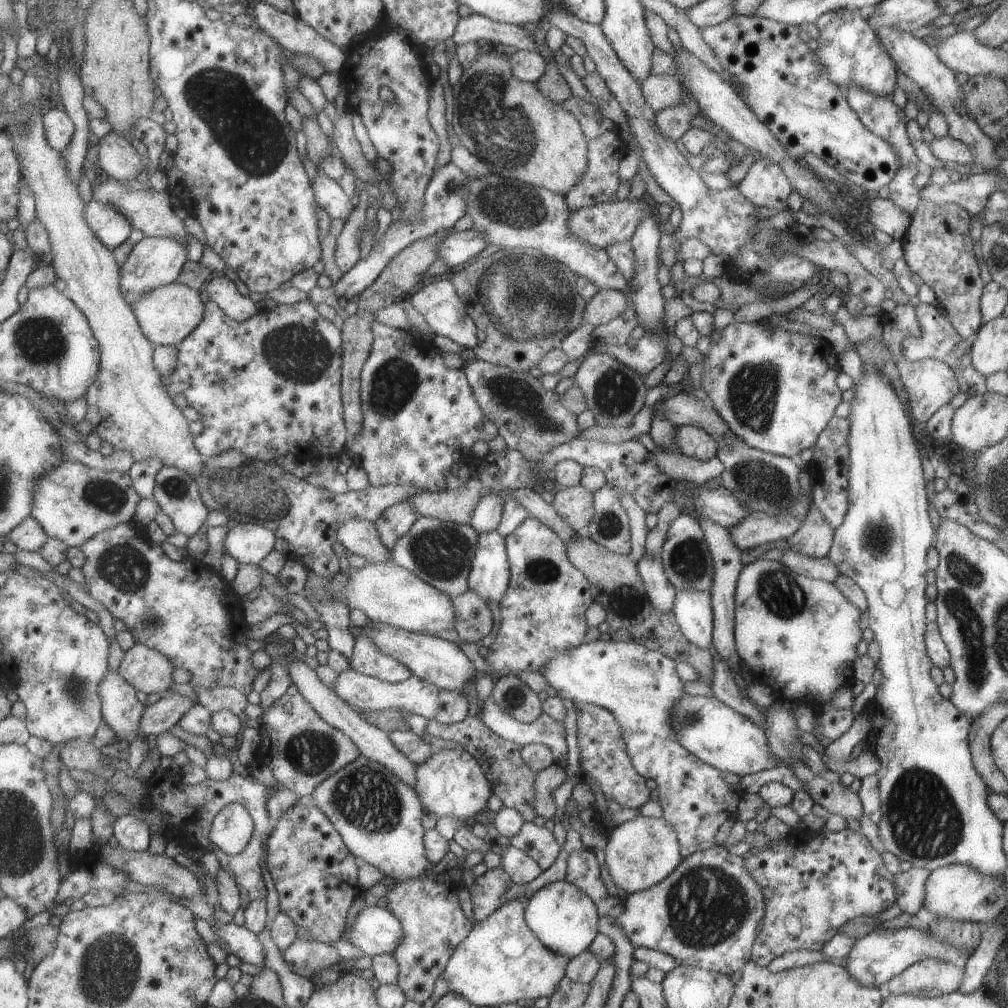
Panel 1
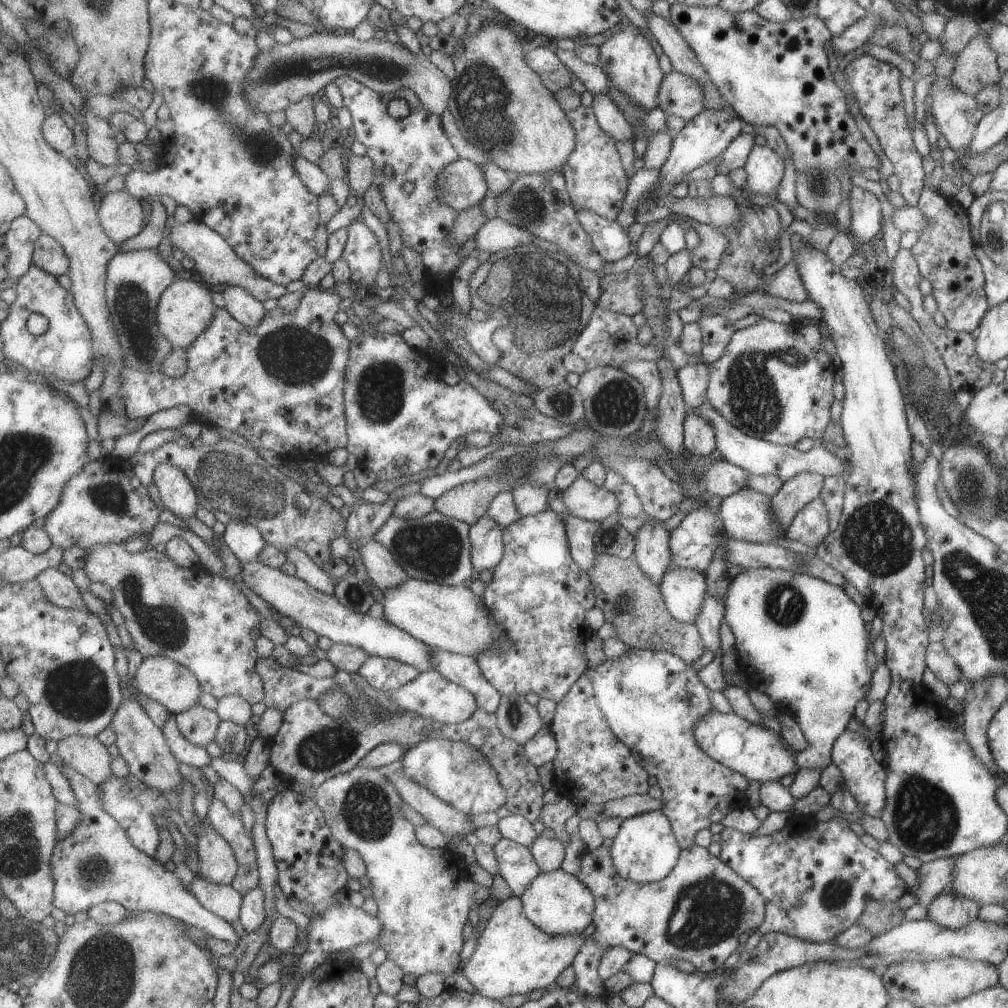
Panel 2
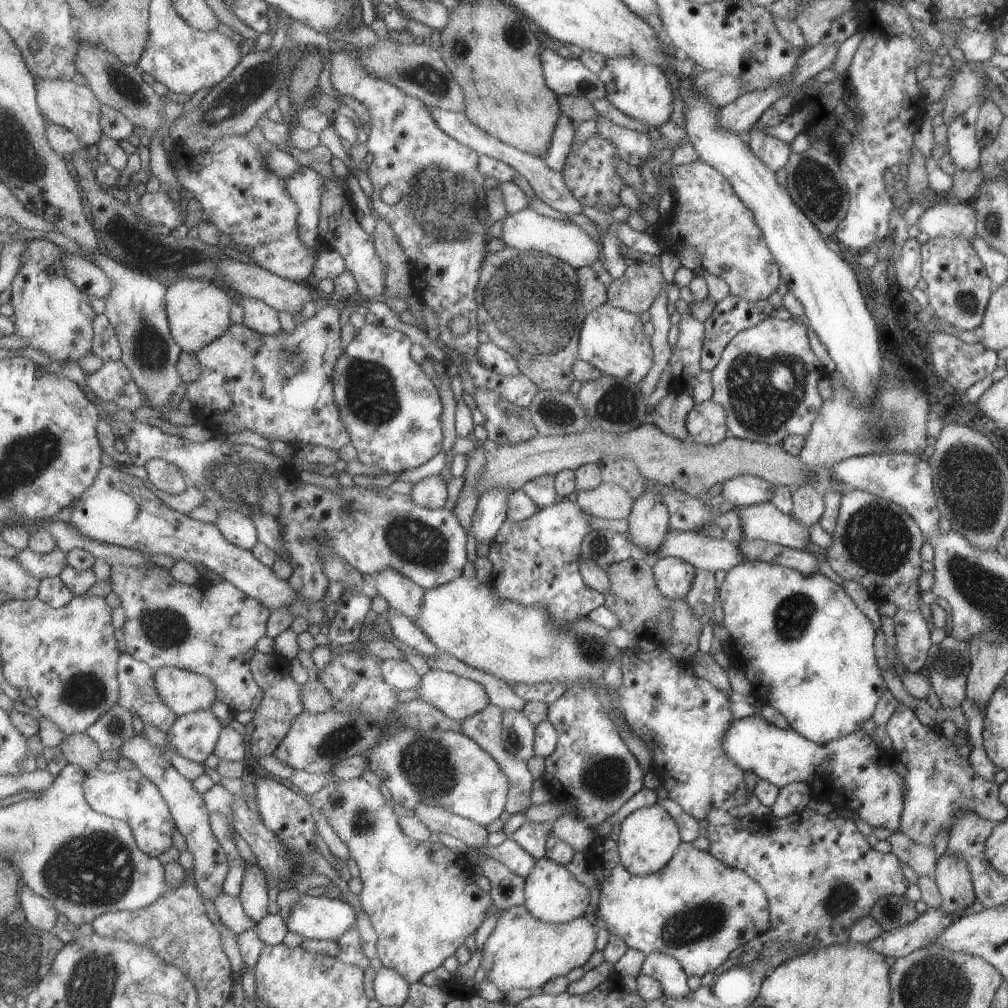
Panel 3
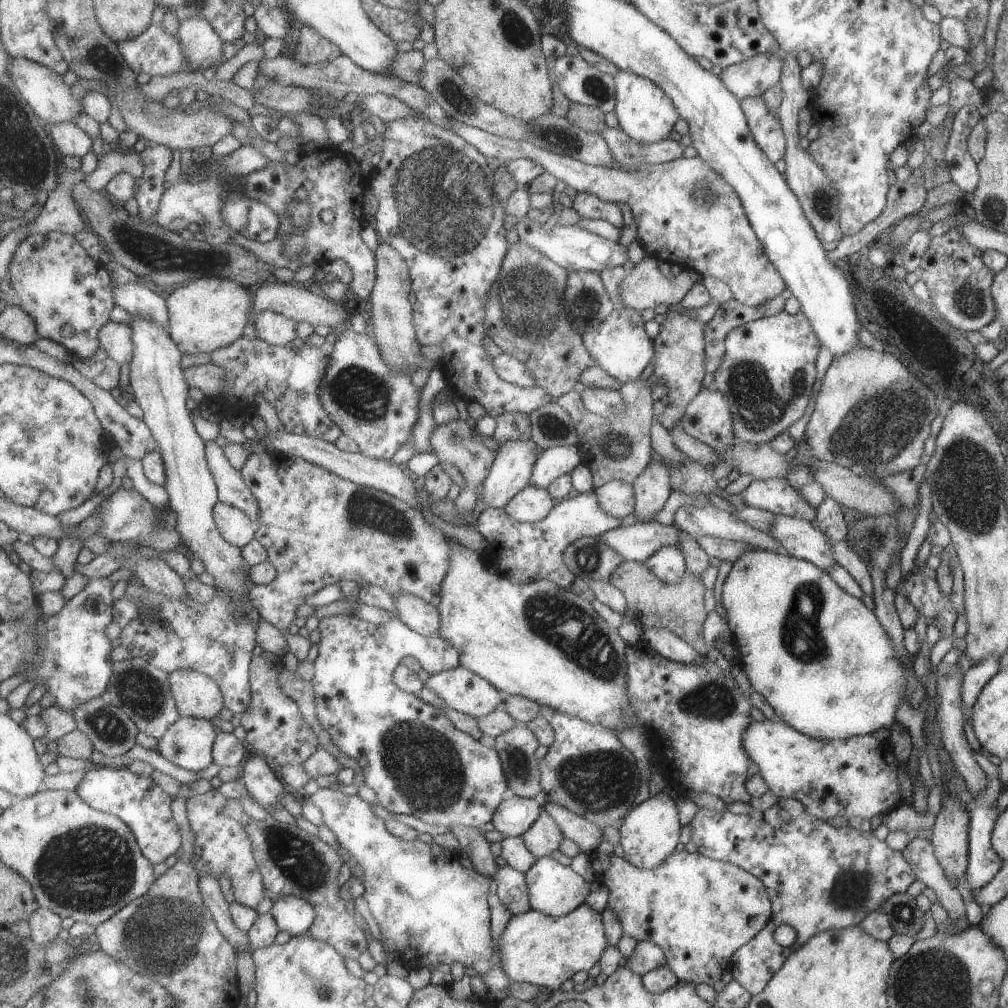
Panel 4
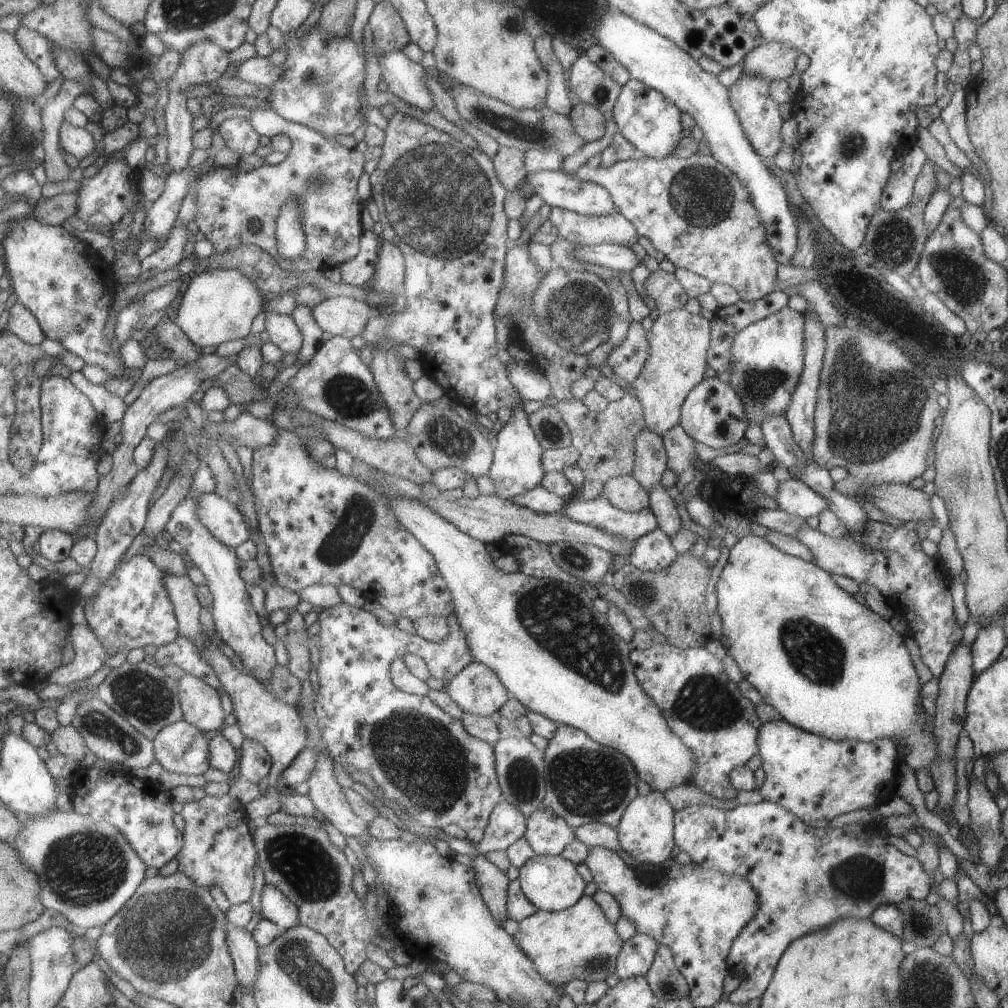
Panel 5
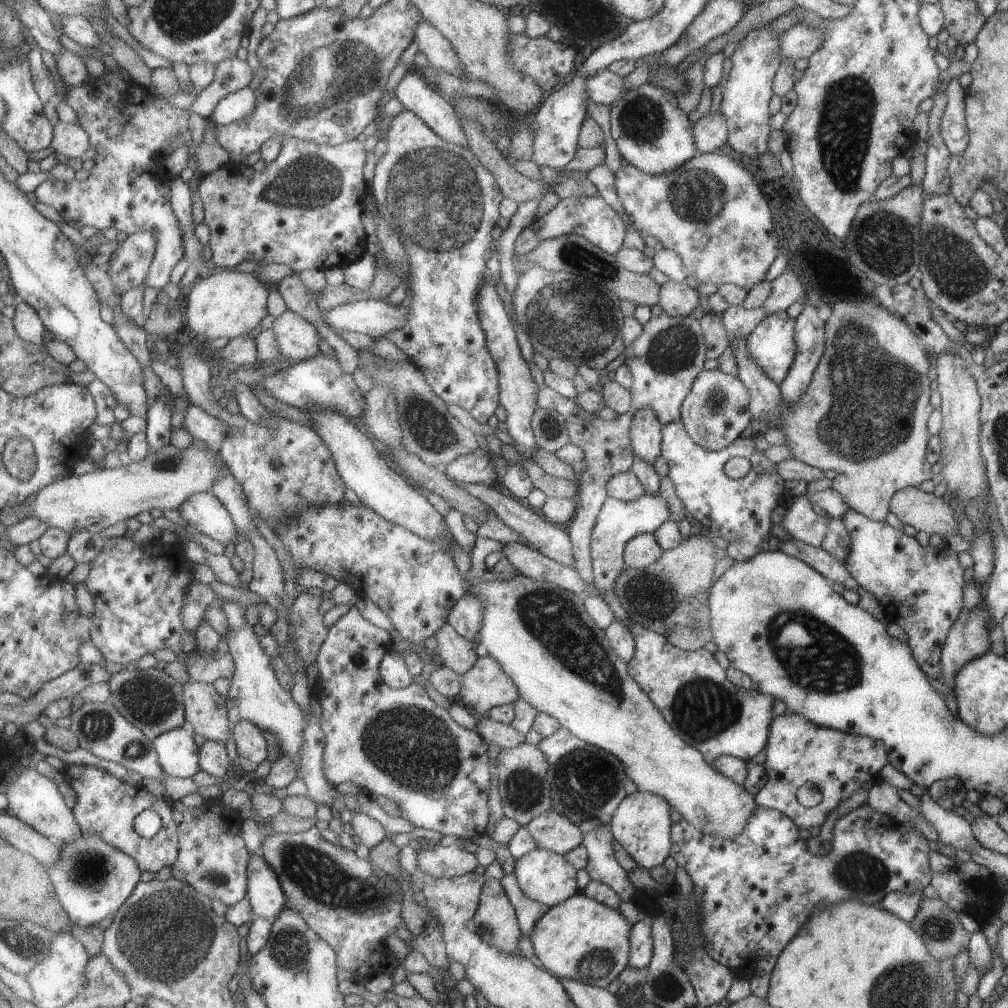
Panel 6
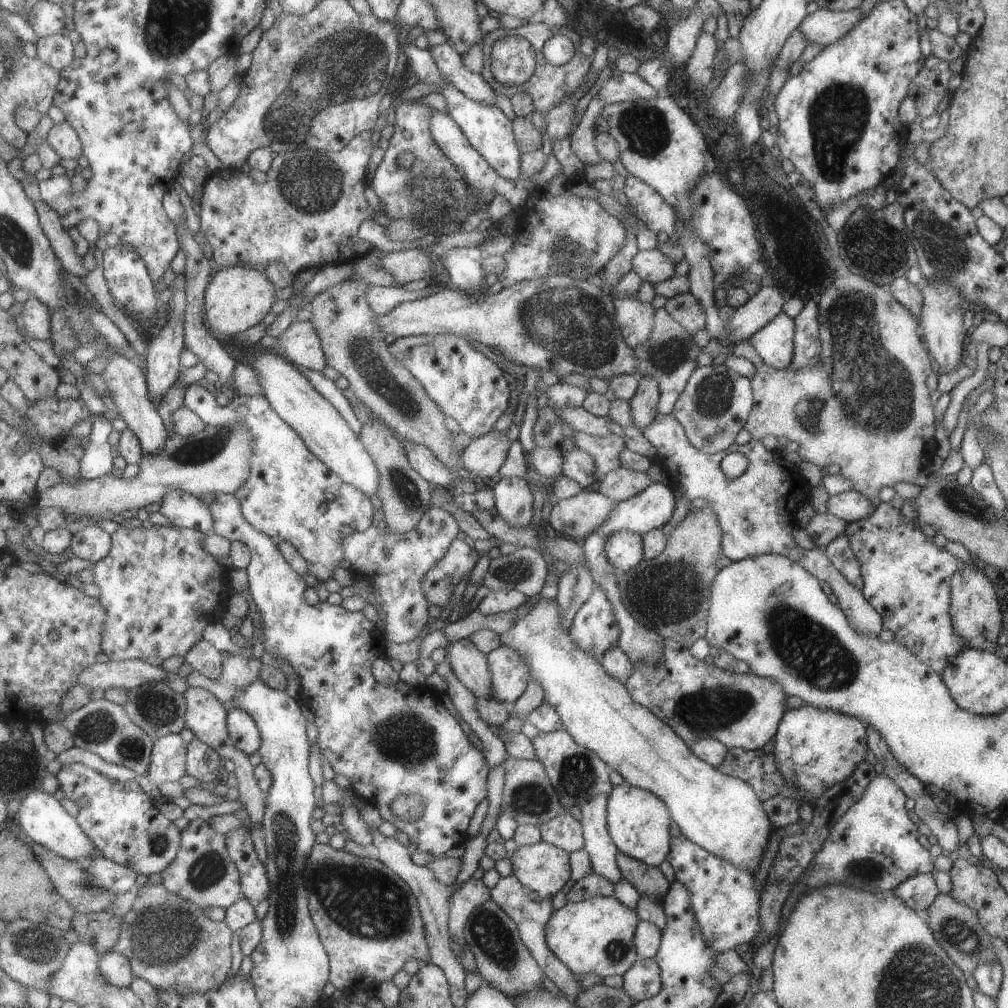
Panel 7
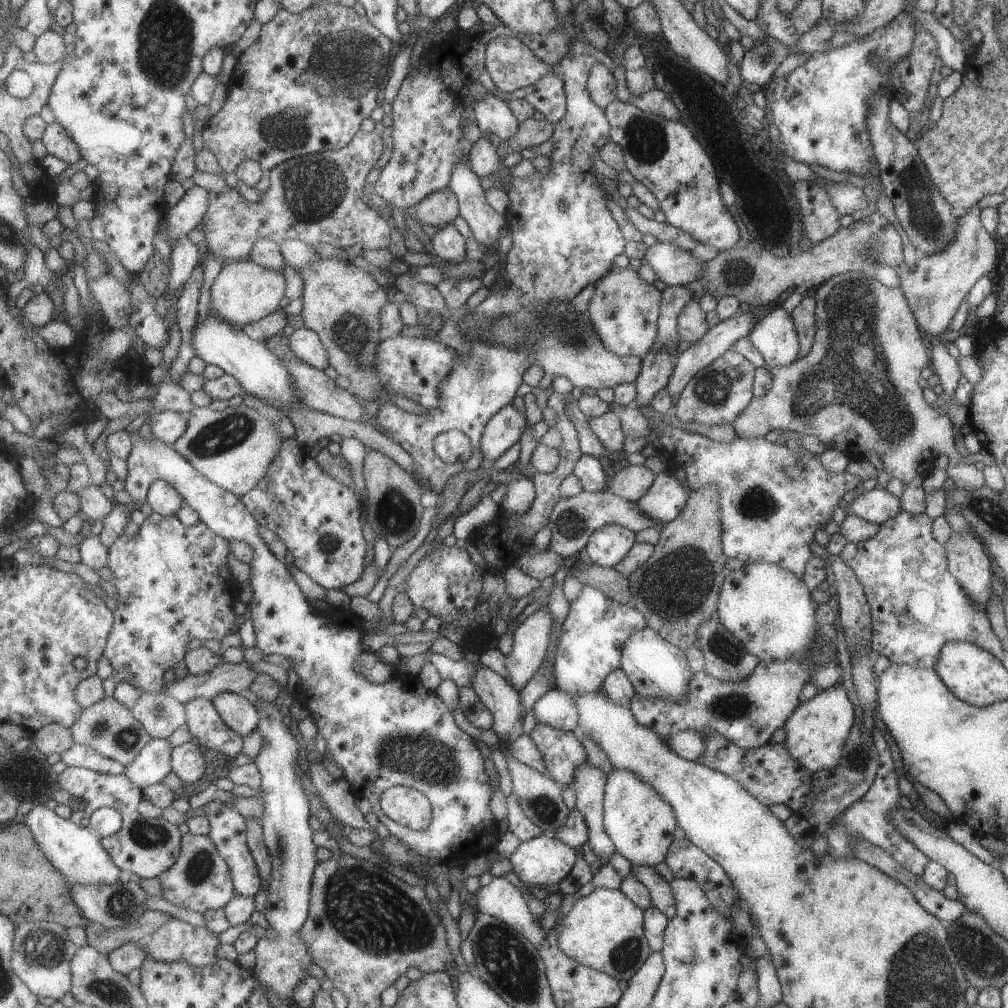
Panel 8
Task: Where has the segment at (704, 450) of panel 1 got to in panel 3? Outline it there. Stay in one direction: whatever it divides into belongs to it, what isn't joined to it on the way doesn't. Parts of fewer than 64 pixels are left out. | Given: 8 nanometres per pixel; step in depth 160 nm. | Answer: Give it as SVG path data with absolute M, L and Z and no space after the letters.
M713 399L695 403L685 415L685 428L693 443L716 445L727 435L726 414Z

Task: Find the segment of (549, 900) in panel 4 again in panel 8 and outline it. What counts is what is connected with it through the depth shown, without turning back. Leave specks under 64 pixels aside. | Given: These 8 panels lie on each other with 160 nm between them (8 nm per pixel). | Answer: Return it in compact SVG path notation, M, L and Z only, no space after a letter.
M544 834L533 840L520 843L518 849L508 857L514 872L521 882L528 887L547 887L548 884L559 885L575 867L575 848L557 840L552 834Z

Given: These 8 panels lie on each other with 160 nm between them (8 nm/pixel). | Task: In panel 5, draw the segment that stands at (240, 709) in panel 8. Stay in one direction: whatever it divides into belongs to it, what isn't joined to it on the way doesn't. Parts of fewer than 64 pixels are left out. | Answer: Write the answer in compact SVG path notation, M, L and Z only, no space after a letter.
M246 738L240 753L240 775L245 776L247 780L255 784L258 784L263 777L269 778L273 760L261 742Z

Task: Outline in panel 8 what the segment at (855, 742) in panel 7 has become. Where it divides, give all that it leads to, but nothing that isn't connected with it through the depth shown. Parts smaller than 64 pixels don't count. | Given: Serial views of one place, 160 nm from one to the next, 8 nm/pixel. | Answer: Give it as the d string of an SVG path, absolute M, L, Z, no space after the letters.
M835 684L829 690L818 692L811 700L801 702L783 724L785 732L783 746L787 754L791 756L791 760L803 766L809 775L819 770L835 768L841 758L841 750L853 726L853 716L855 716L854 705L849 702L845 691L842 684Z

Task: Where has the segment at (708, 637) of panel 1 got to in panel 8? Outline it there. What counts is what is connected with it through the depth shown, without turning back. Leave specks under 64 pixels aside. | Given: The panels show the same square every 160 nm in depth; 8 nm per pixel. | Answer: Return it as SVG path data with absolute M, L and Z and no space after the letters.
M609 524L597 528L585 544L585 552L593 564L613 567L626 557L634 546L635 532L626 527Z

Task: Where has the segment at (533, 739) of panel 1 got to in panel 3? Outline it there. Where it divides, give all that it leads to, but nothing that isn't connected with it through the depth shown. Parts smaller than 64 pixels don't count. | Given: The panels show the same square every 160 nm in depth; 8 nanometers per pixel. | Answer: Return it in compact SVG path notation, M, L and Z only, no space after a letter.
M391 608L388 611L388 624L398 640L425 656L435 656L441 652L429 635L412 618Z

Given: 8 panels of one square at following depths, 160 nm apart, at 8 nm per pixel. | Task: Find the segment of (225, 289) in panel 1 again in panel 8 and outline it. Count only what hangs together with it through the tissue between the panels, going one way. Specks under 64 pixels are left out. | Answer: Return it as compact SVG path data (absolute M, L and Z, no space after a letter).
M303 327L295 330L289 337L289 348L295 356L317 370L325 370L330 366L329 354L321 338L313 330Z

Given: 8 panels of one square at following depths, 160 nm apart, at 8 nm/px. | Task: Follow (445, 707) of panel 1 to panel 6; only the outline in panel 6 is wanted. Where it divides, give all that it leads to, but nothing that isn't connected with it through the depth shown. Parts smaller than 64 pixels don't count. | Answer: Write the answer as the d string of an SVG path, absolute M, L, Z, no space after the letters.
M484 651L460 681L458 698L477 717L489 715L497 706L516 703L520 699L517 684L505 674L502 664Z

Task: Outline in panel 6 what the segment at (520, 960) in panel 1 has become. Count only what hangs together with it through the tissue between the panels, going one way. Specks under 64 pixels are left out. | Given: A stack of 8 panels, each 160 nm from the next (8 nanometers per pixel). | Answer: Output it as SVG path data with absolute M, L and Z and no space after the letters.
M577 892L567 902L550 908L549 913L537 922L530 940L534 954L553 975L575 978L581 984L605 989L630 961L631 928L618 910Z

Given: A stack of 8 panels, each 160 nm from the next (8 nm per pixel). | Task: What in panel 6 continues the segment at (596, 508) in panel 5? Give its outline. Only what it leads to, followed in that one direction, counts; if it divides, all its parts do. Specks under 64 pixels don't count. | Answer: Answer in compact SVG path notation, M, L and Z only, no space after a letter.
M645 493L631 502L623 502L607 496L606 500L601 504L599 512L597 512L597 518L595 518L590 535L590 562L593 586L597 586L597 590L603 594L602 600L611 609L614 619L620 620L627 628L629 626L628 615L621 608L621 604L613 592L613 582L617 578L617 574L625 568L623 548L631 538L635 538L642 533L652 534L661 524L668 520L669 508L667 508L665 500L660 496L651 496L651 494Z

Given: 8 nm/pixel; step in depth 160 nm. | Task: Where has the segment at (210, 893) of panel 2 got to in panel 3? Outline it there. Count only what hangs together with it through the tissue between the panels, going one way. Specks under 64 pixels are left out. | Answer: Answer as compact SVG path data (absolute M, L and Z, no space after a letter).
M223 892L213 902L224 924L232 931L235 931L237 935L241 932L247 932L247 930L255 930L258 925L258 922L255 922L247 914L240 897L232 897Z

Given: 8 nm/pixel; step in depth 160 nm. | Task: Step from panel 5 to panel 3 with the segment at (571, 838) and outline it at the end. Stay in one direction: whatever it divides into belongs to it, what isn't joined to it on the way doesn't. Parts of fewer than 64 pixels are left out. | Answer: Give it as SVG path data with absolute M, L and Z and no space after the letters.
M524 823L510 838L515 839L527 852L530 852L536 859L548 856L547 838L553 834L554 823Z

